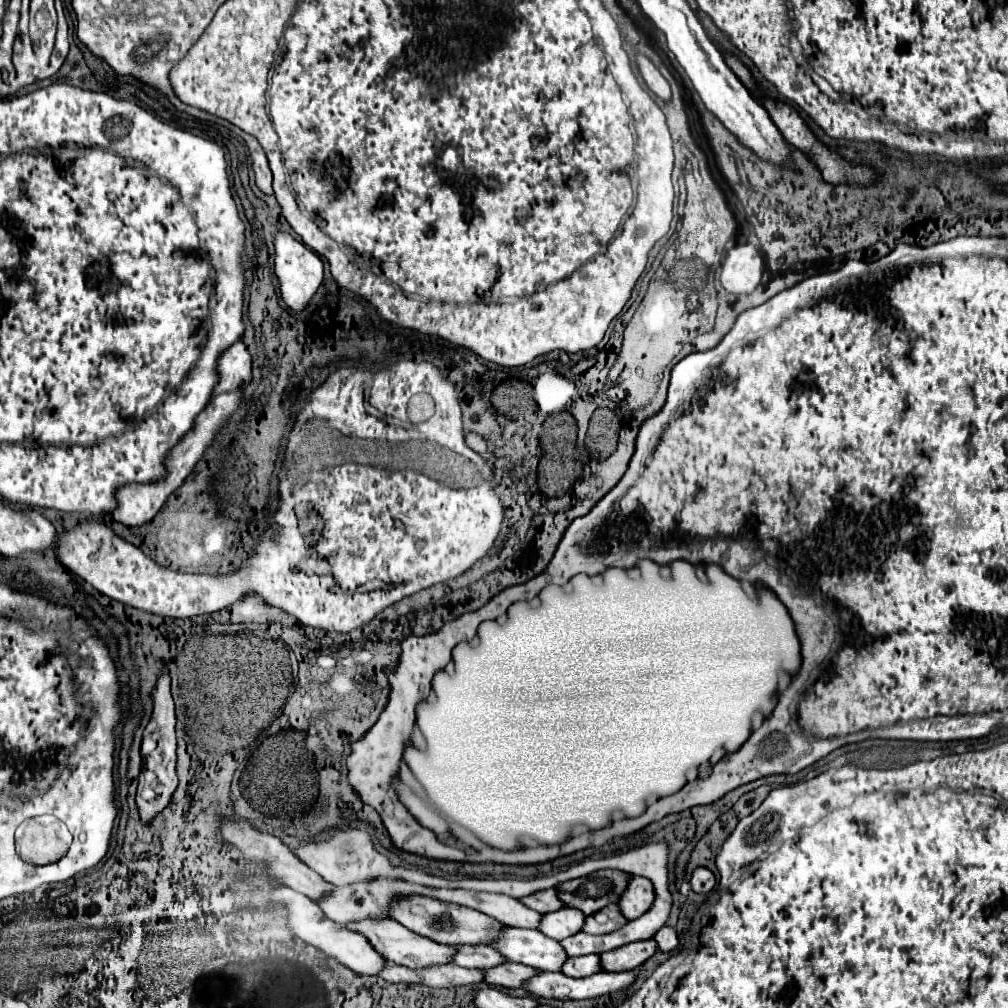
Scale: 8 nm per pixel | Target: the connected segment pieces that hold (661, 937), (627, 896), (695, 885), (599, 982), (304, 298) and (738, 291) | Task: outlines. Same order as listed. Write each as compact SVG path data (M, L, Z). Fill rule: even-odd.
M670 926L660 928L660 930L656 932L654 940L658 940L658 948L660 948L662 952L672 952L672 950L676 950L676 946L678 946L678 942L680 942L676 930L670 928Z
M634 876L620 898L620 910L628 920L636 920L654 904L654 888L648 878Z
M696 868L694 874L692 874L690 884L692 884L692 890L694 890L694 892L698 892L698 894L708 894L708 892L714 888L716 880L714 880L714 874L712 874L710 870L706 870L706 868Z
M540 972L528 980L526 990L540 998L584 1000L626 990L638 978L638 972L600 972L588 978L570 978L562 972Z
M276 232L274 234L274 250L276 250L274 274L276 274L278 284L280 284L280 296L290 310L302 312L308 306L308 302L312 300L312 296L316 294L322 280L324 280L324 262L306 244L298 242L294 236L290 236L286 232Z
M740 244L728 250L722 264L720 282L734 296L750 294L762 280L764 262L752 244Z

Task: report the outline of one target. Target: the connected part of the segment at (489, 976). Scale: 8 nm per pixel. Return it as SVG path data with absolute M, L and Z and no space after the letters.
M506 962L498 968L484 970L486 982L492 986L502 986L502 988L524 988L526 980L530 976L534 976L534 972L538 972L538 970L534 970L530 966L514 964L514 962Z

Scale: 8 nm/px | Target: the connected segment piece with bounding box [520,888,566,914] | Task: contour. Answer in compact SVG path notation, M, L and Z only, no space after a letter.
M558 888L536 892L534 896L526 896L520 902L524 902L528 908L532 908L540 914L548 914L548 912L554 912L554 910L560 910L566 906L566 904L562 904L562 900L558 900Z

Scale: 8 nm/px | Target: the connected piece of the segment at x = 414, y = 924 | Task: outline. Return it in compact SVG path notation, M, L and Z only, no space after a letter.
M410 896L410 898L402 898L396 900L392 904L392 918L398 920L402 926L406 926L408 930L420 934L420 936L430 936L430 940L440 942L440 944L452 944L452 946L464 946L464 944L484 944L490 946L498 940L500 932L502 932L502 922L478 912L478 910L470 910L466 906L460 904L450 904L450 902L440 902L440 900L432 900L432 898L424 898L424 896Z

